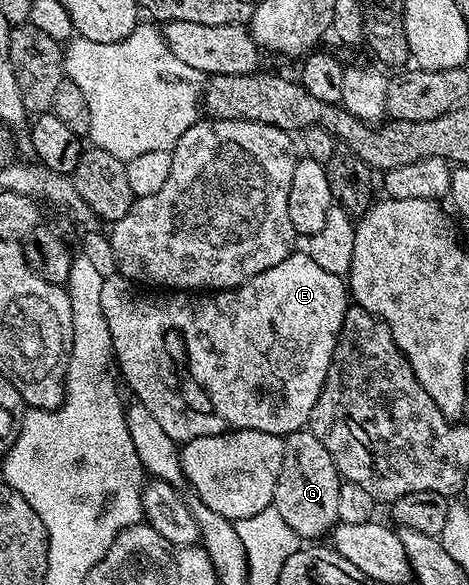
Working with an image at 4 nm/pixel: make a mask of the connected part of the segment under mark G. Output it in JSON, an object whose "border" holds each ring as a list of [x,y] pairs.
{"border":[[[309,430],[291,432],[285,437],[285,442],[284,466],[280,466],[280,478],[276,478],[273,505],[299,538],[306,542],[314,542],[319,539],[317,536],[322,536],[325,532],[326,535],[333,533],[339,523],[340,490],[344,481],[338,475],[338,467],[332,462],[332,454],[324,450],[324,442],[320,442],[320,438],[316,438],[313,432]]]}

